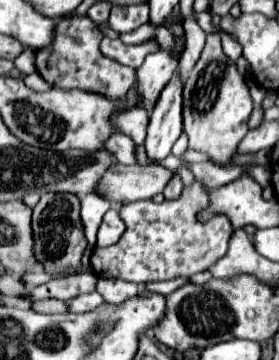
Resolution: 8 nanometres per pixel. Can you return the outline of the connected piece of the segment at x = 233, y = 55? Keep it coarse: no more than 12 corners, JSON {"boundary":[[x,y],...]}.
{"boundary":[[222,33],[226,57],[234,63],[242,55],[242,47],[234,37]]}

